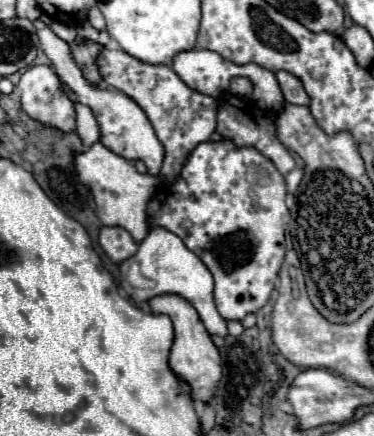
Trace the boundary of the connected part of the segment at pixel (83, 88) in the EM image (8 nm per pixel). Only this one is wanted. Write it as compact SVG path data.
M35 21L37 25L37 35L39 35L39 41L41 41L41 47L43 51L47 53L47 57L53 61L53 69L57 71L57 75L61 77L61 83L63 83L63 89L65 93L71 97L71 101L79 101L83 105L87 105L95 119L97 119L97 125L99 125L99 133L101 133L101 143L111 149L113 153L121 155L123 159L127 161L143 161L149 169L151 175L157 175L159 169L161 169L161 143L155 135L155 129L151 125L151 121L147 119L145 111L131 99L127 97L125 93L117 91L117 89L101 89L99 85L93 85L89 83L81 69L73 63L73 59L69 57L69 45L59 39L49 25L45 25L43 21Z

